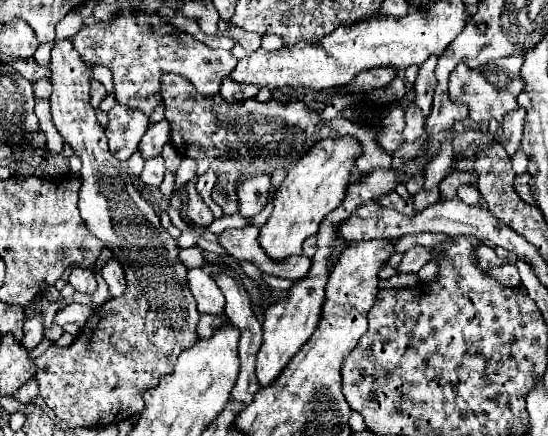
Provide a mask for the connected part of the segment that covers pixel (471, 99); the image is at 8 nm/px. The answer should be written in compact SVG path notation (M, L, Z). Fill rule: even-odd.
M508 56L502 60L492 60L482 68L466 68L466 64L458 64L458 68L450 74L450 98L458 104L466 104L470 110L470 118L474 122L486 122L492 116L502 122L502 116L510 110L516 110L516 96L522 92L524 82L518 72L522 66L522 56Z

